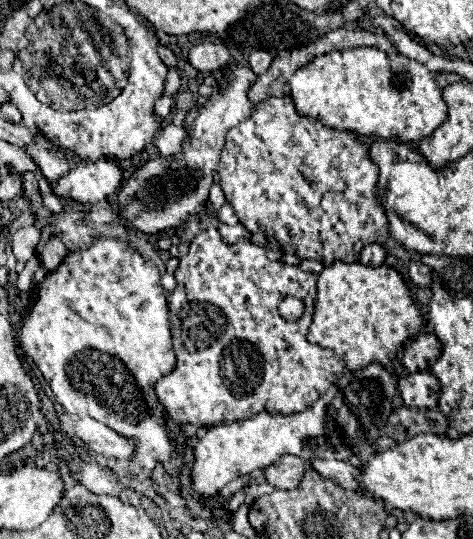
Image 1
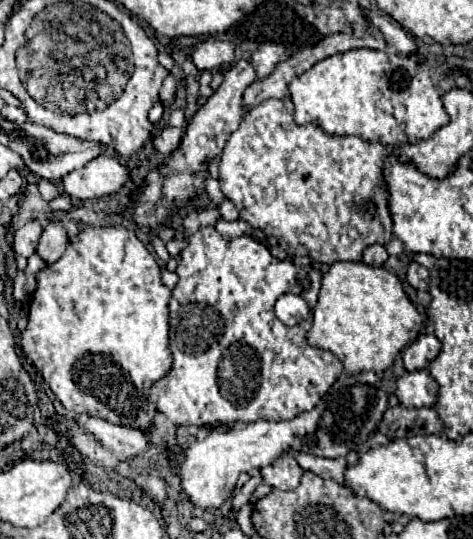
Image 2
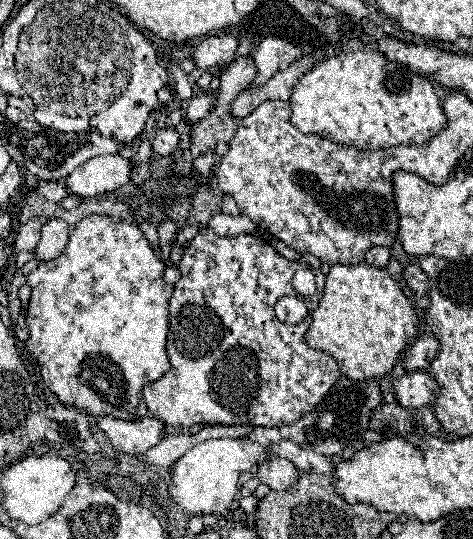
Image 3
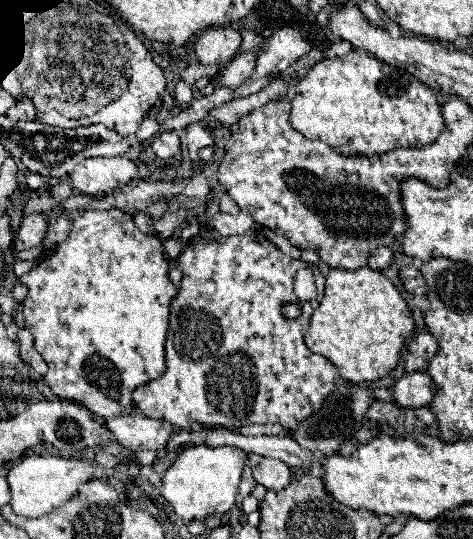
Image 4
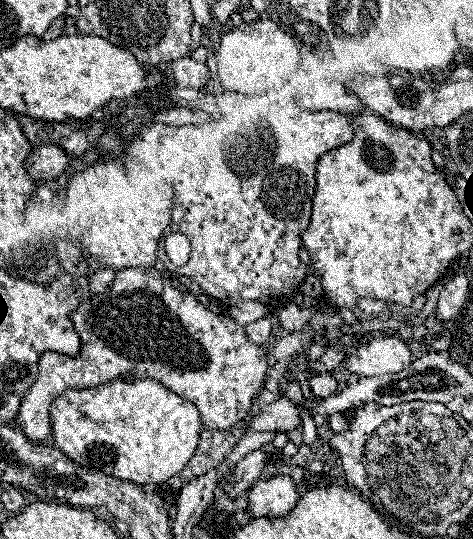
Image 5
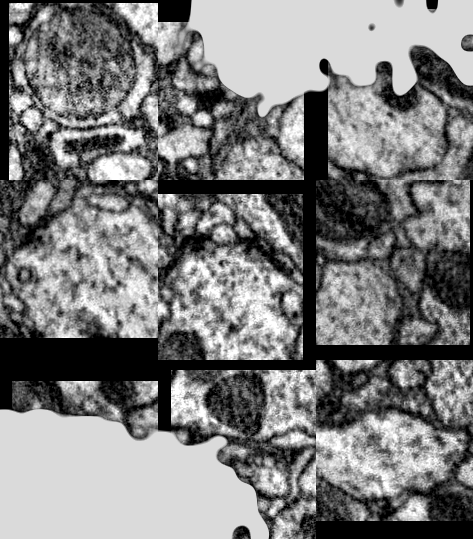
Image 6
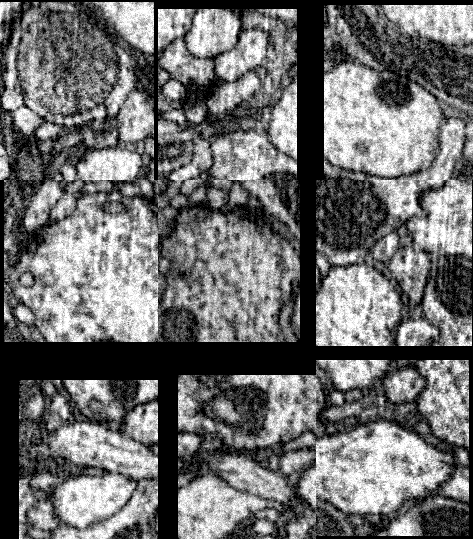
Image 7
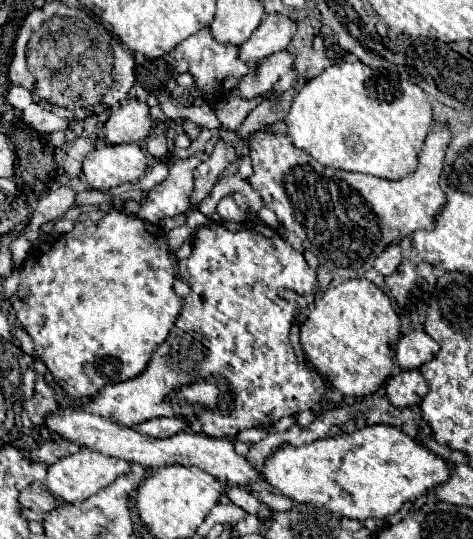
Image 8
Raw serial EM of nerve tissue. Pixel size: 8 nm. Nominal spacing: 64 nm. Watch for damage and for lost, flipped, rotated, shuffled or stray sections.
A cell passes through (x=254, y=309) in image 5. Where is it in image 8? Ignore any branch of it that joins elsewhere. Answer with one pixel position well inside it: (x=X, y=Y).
(x=227, y=207)

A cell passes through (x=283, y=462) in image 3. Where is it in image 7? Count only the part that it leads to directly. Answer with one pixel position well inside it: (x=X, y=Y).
(x=238, y=469)

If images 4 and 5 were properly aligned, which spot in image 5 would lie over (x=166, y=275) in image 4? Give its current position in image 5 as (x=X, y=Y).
(x=316, y=256)

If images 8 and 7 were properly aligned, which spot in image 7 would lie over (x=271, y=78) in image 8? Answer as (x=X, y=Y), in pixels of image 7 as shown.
(x=252, y=86)

